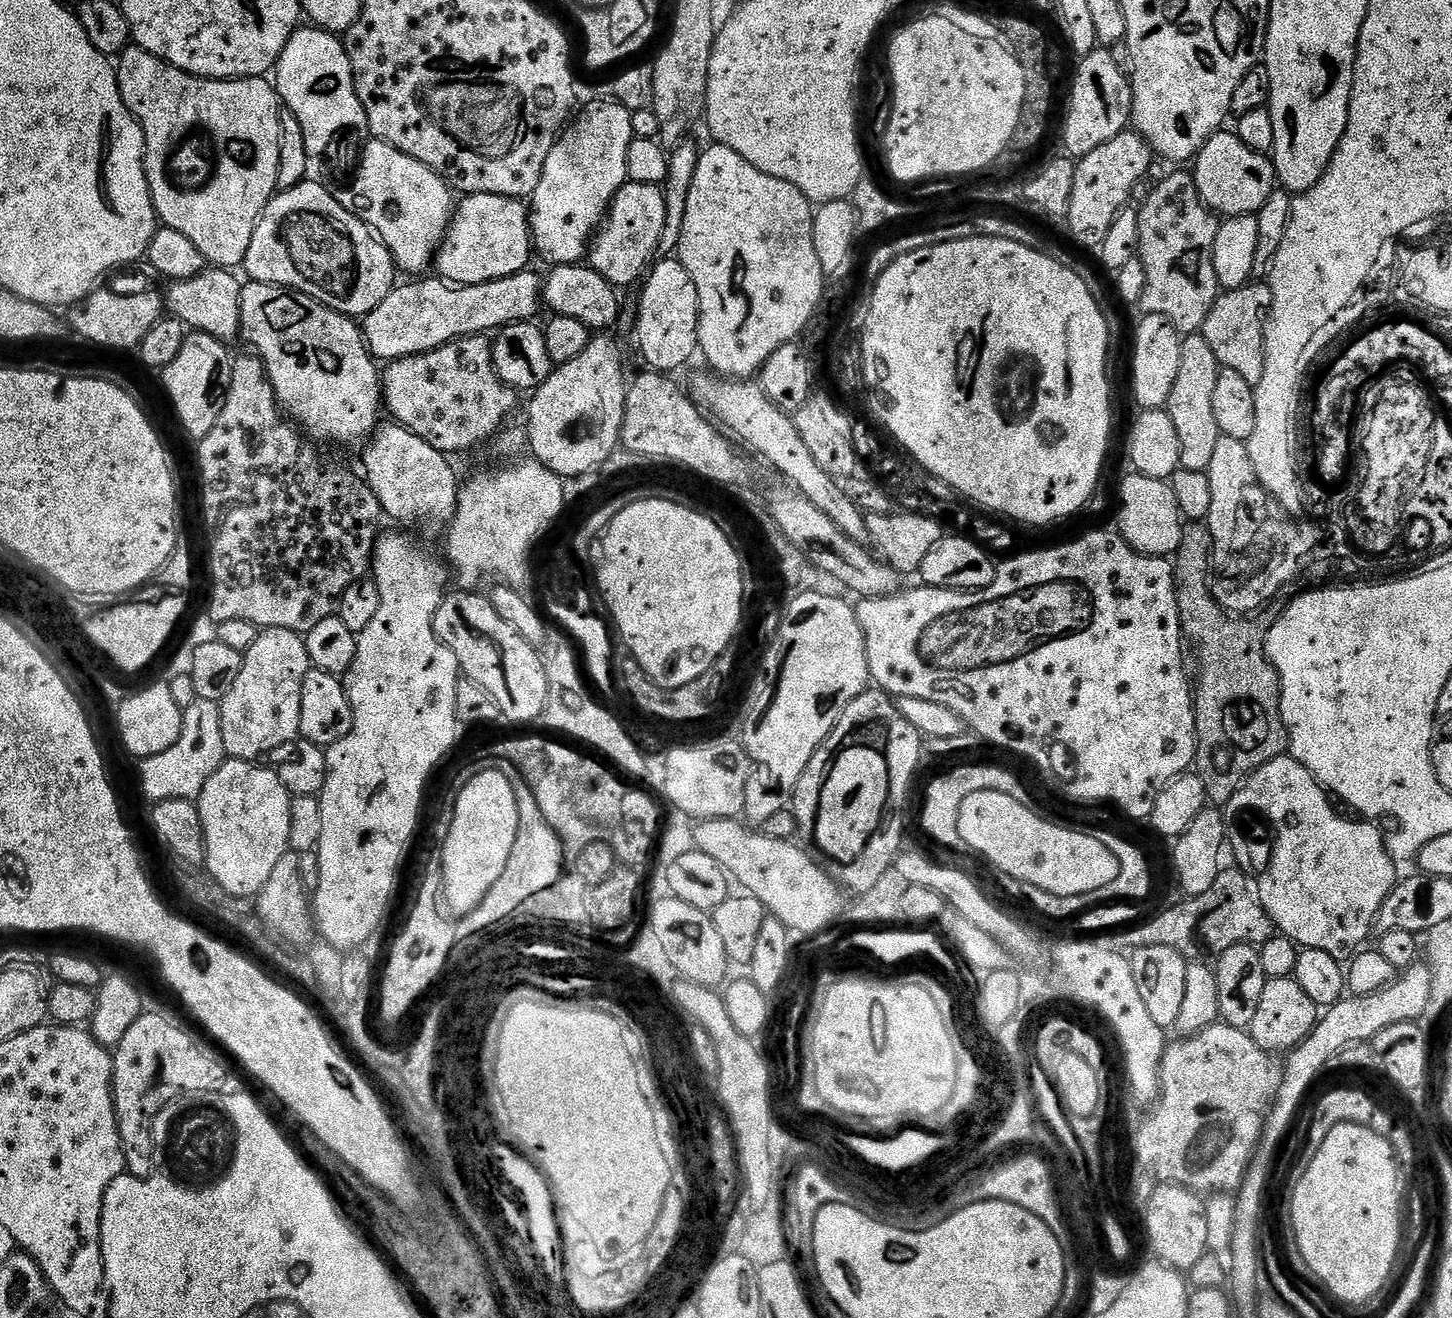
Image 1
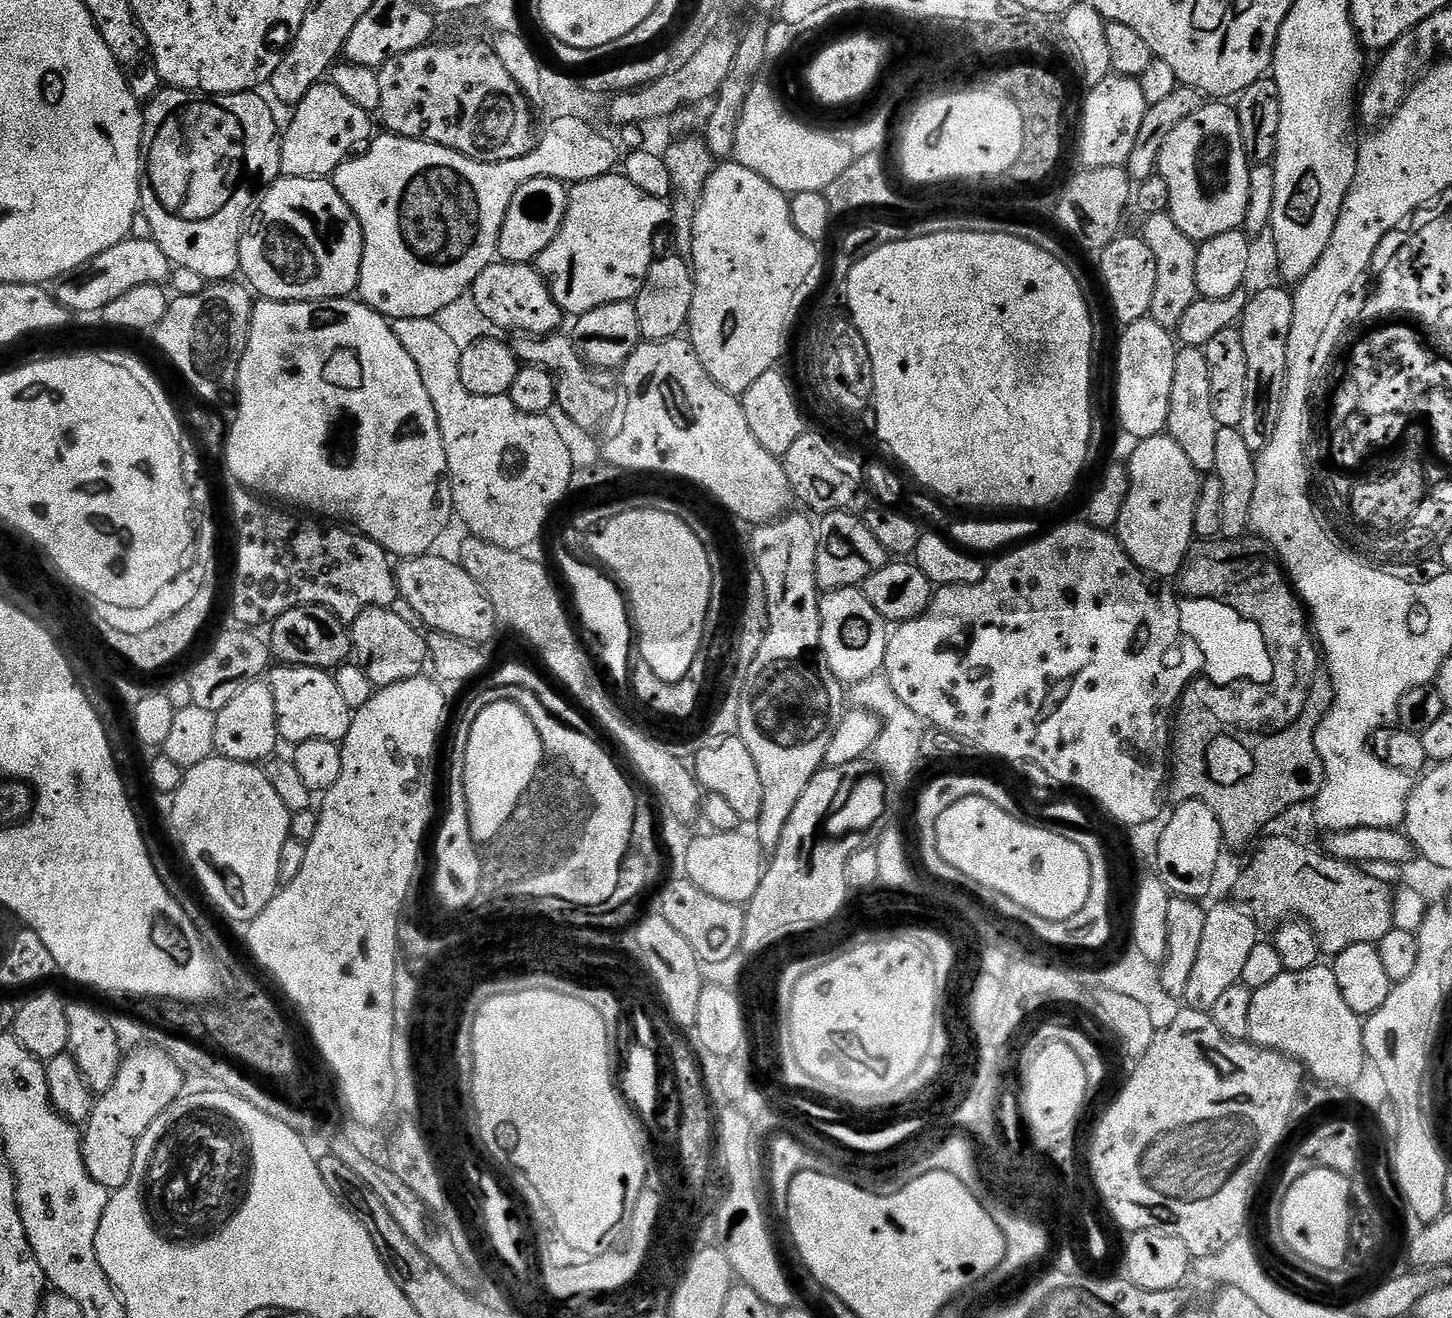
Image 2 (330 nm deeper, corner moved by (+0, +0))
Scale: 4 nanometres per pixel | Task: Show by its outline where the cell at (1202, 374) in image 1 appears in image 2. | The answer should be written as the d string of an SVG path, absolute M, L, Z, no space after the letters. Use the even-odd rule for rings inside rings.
M1181 347L1176 354L1174 362L1174 386L1170 386L1170 414L1168 415L1167 435L1171 436L1178 446L1182 446L1186 458L1190 458L1190 466L1194 466L1201 474L1215 473L1216 463L1214 462L1214 445L1217 442L1216 419L1214 418L1214 406L1210 394L1210 369L1206 367L1206 358L1202 348Z

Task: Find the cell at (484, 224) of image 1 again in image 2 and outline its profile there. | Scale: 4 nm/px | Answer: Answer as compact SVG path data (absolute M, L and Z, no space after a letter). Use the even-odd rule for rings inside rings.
M534 178L514 194L500 231L498 256L510 264L532 264L554 242L568 209L568 188L551 178Z

